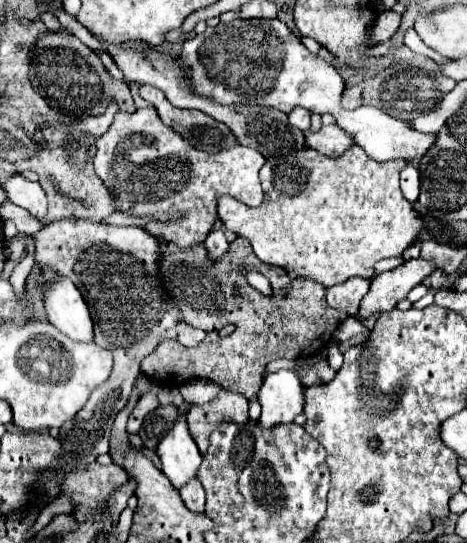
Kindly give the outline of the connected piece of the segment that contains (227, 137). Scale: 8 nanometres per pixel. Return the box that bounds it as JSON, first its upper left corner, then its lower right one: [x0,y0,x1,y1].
[139,85,235,153]

